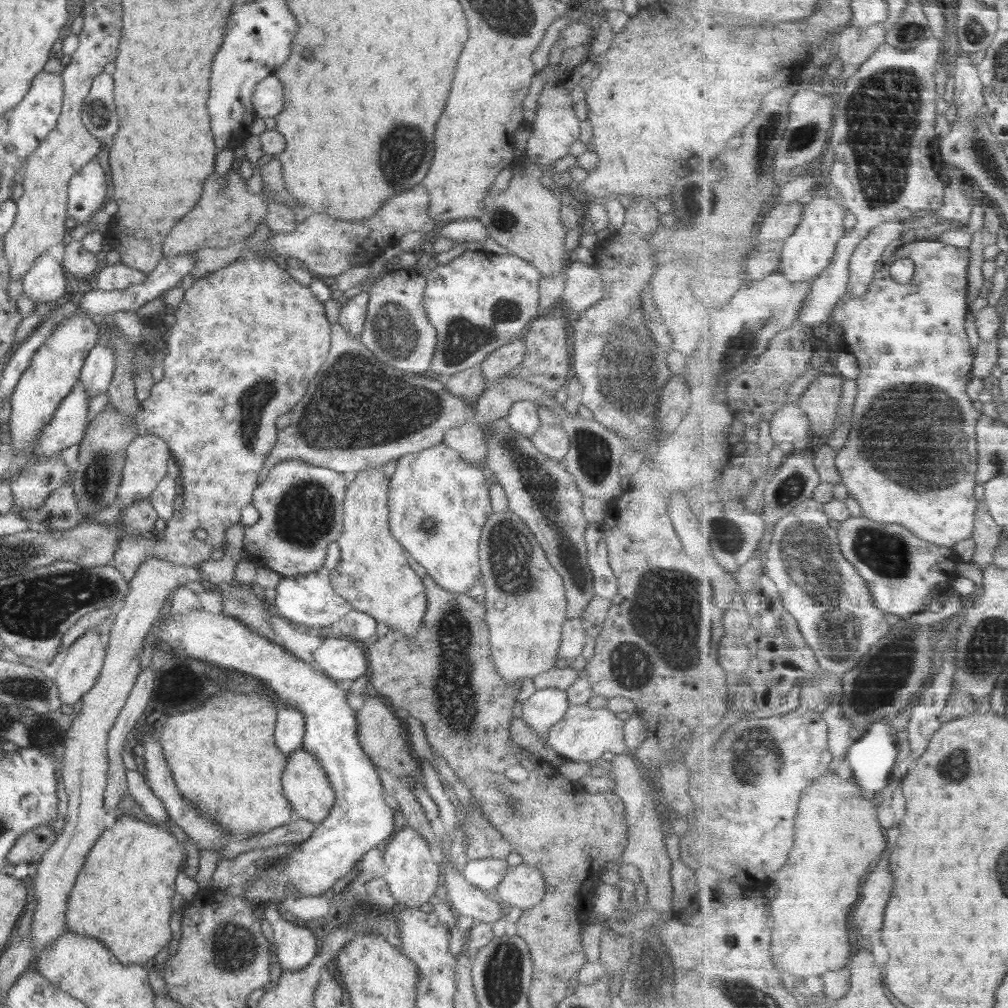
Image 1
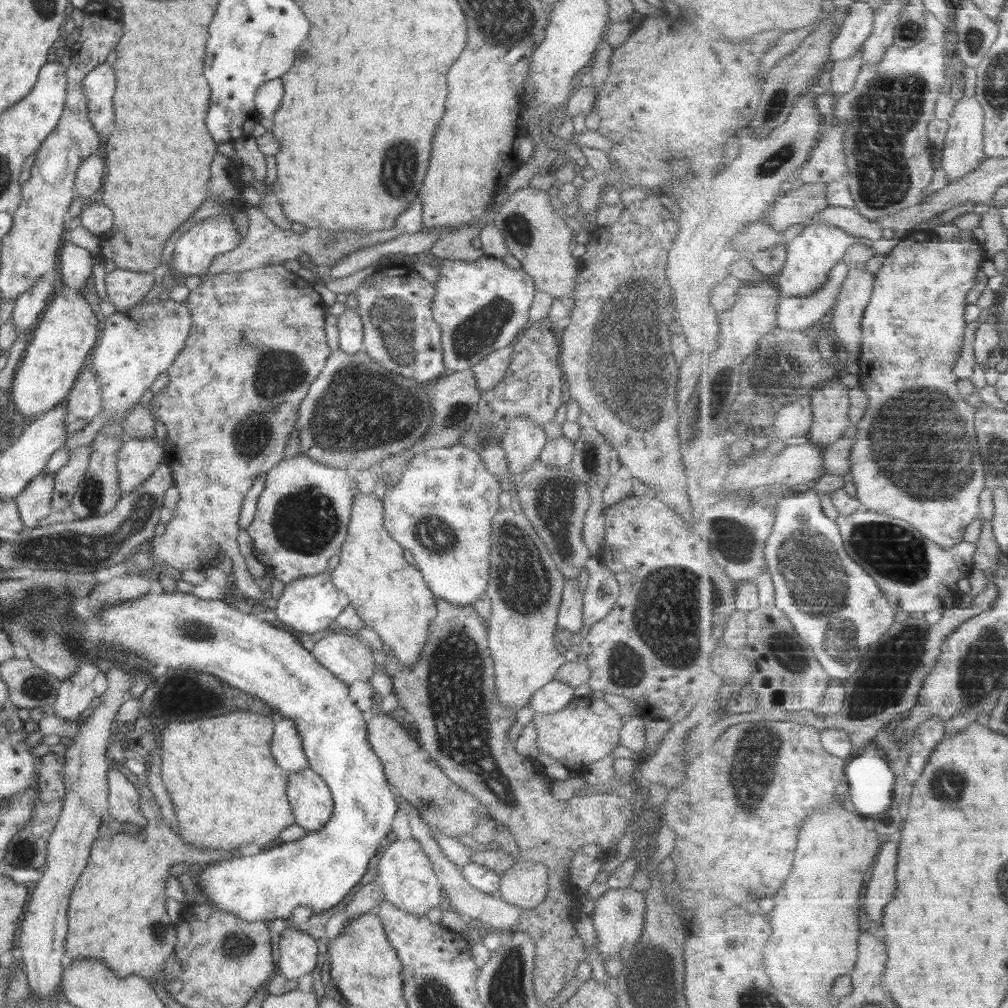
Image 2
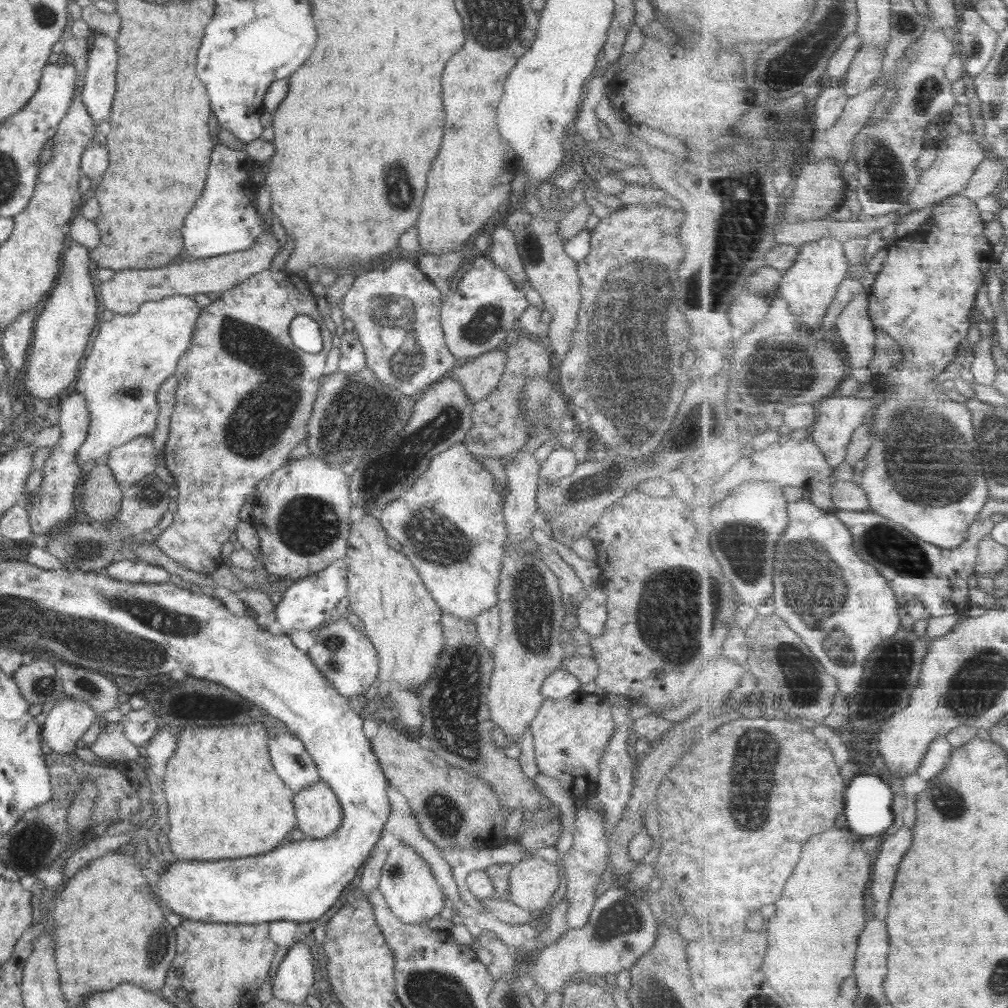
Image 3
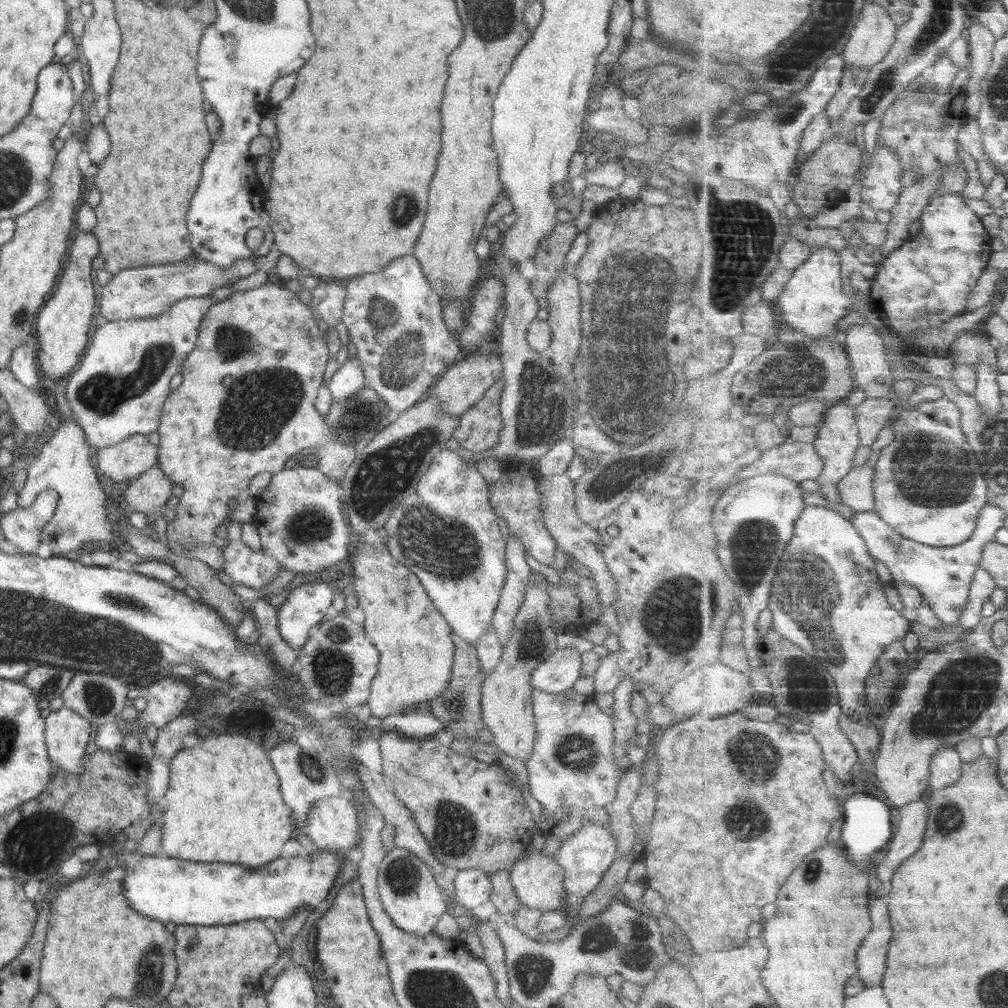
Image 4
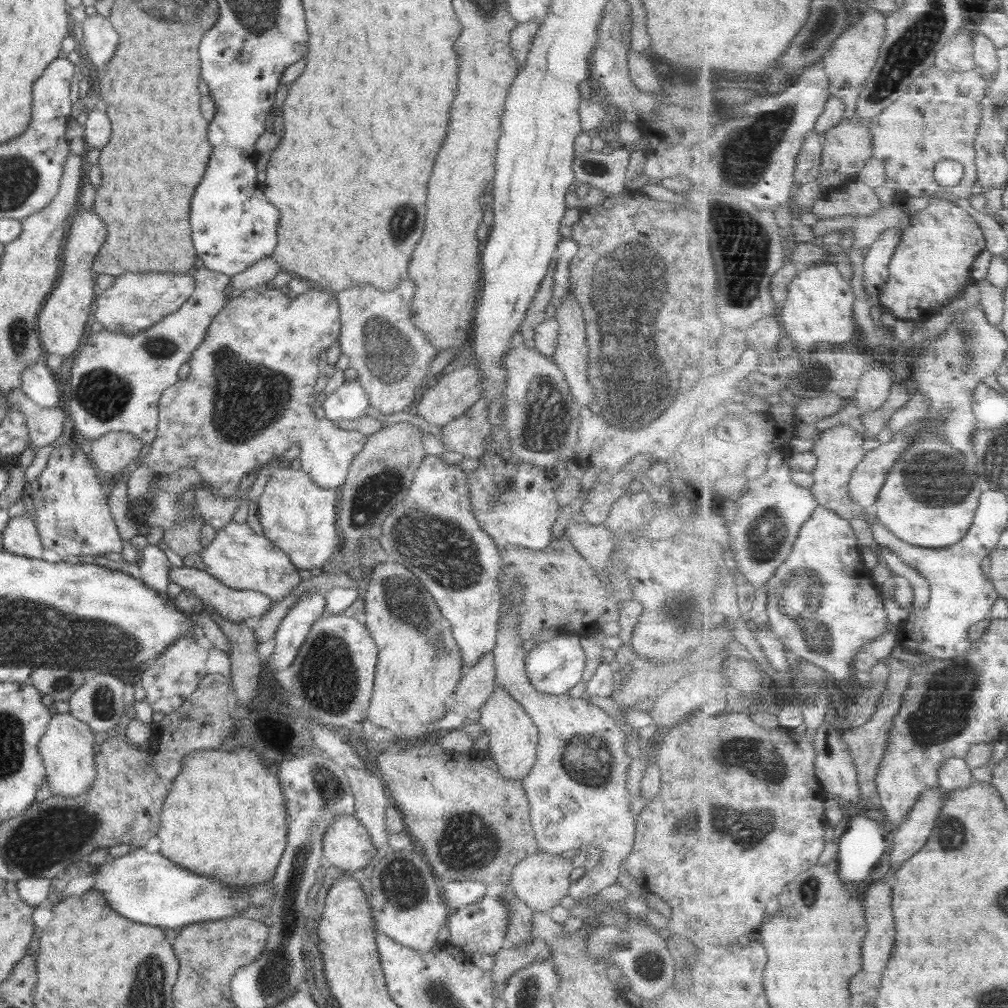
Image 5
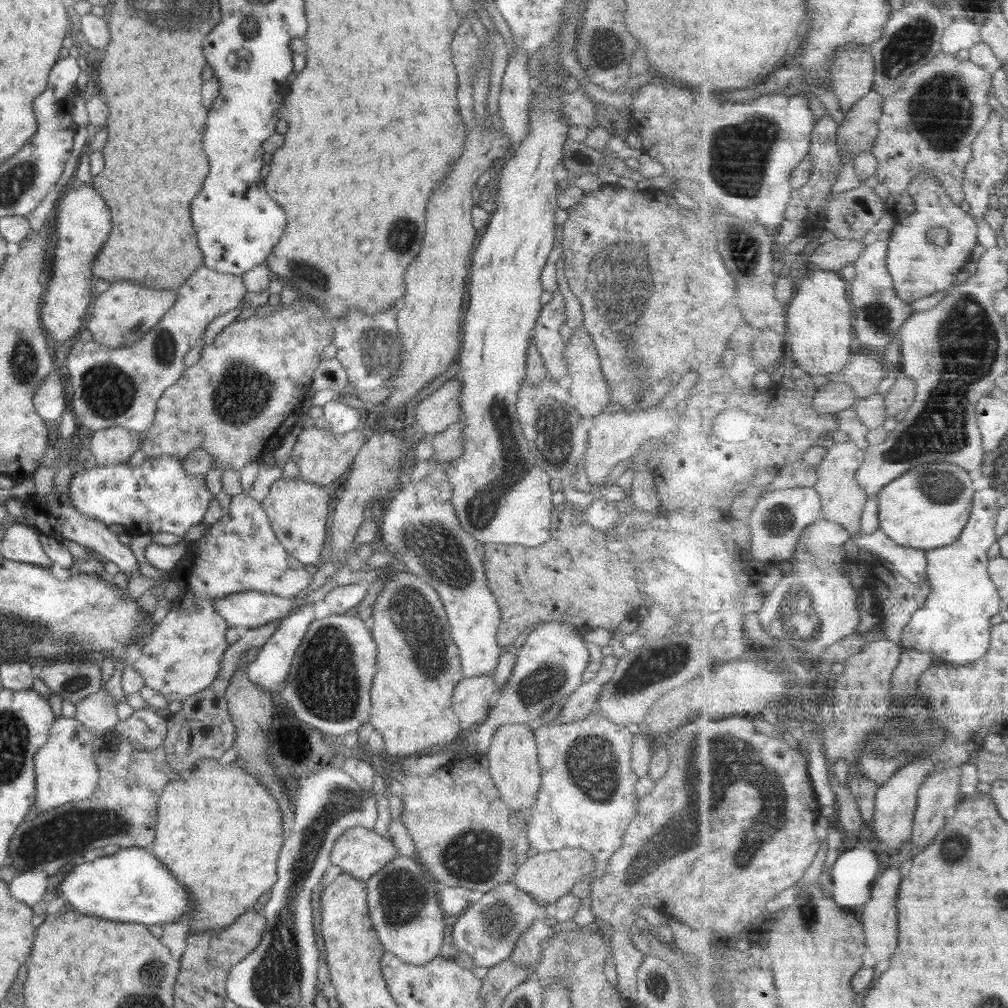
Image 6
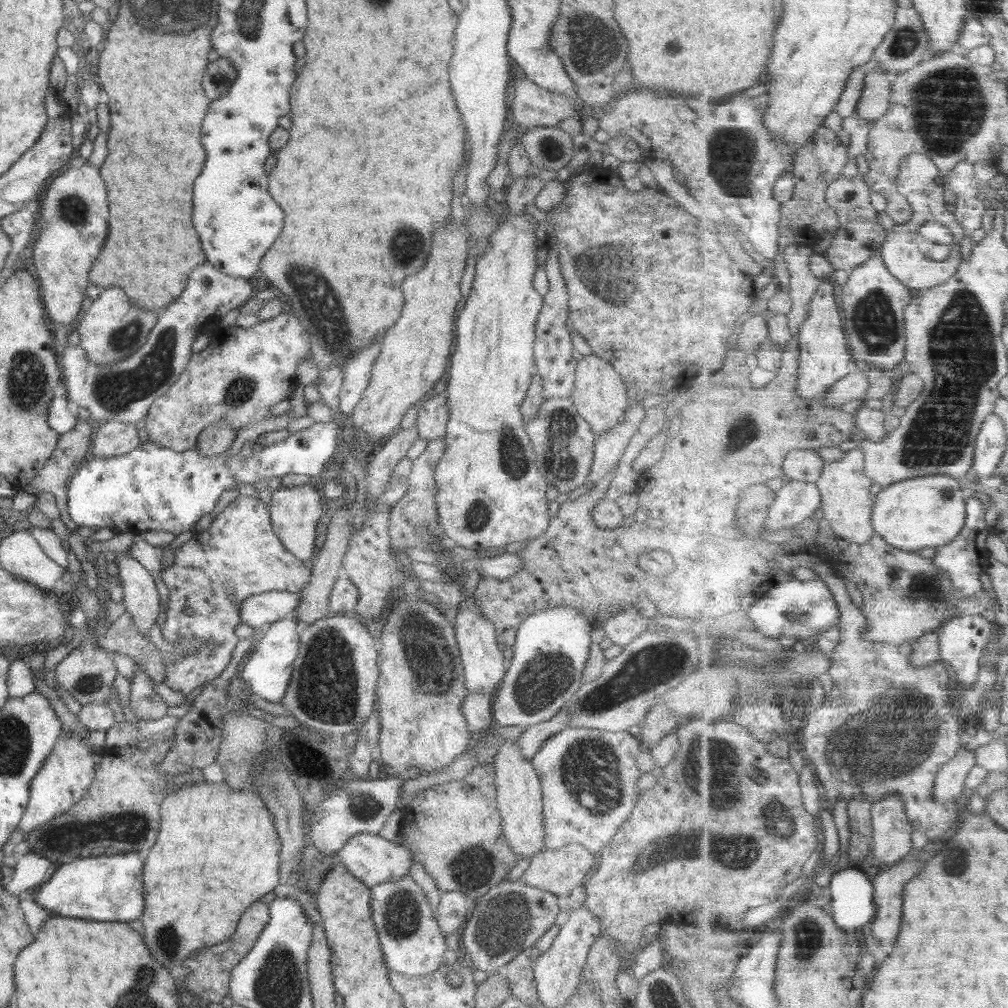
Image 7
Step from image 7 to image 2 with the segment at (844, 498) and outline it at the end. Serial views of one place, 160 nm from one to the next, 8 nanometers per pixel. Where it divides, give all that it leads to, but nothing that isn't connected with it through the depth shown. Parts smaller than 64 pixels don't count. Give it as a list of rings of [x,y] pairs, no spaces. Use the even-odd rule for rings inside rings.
[[[840,379],[832,380],[813,393],[815,421],[809,438],[824,448],[844,438],[850,422],[850,387]]]

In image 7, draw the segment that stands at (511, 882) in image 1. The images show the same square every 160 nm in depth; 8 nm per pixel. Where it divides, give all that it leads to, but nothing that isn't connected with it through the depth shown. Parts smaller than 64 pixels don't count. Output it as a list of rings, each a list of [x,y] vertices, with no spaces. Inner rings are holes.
[[[566,844],[564,848],[538,852],[538,856],[532,858],[532,862],[530,862],[528,868],[524,871],[522,882],[528,884],[528,886],[551,892],[558,897],[569,896],[574,888],[580,886],[582,880],[586,881],[588,875],[595,867],[597,867],[596,856],[589,850],[578,846],[578,844]]]

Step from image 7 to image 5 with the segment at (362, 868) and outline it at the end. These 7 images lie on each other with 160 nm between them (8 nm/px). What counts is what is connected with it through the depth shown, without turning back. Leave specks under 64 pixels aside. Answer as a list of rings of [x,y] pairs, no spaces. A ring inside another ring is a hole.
[[[338,815],[322,842],[327,865],[347,874],[363,869],[377,853],[366,827],[354,815]]]

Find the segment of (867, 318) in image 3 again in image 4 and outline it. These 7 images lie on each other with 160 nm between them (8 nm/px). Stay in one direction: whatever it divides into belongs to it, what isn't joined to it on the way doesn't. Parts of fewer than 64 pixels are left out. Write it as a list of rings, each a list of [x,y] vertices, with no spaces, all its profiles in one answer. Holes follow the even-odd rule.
[[[868,323],[854,325],[842,339],[853,362],[858,388],[864,388],[869,397],[891,396],[896,380],[879,329]]]

